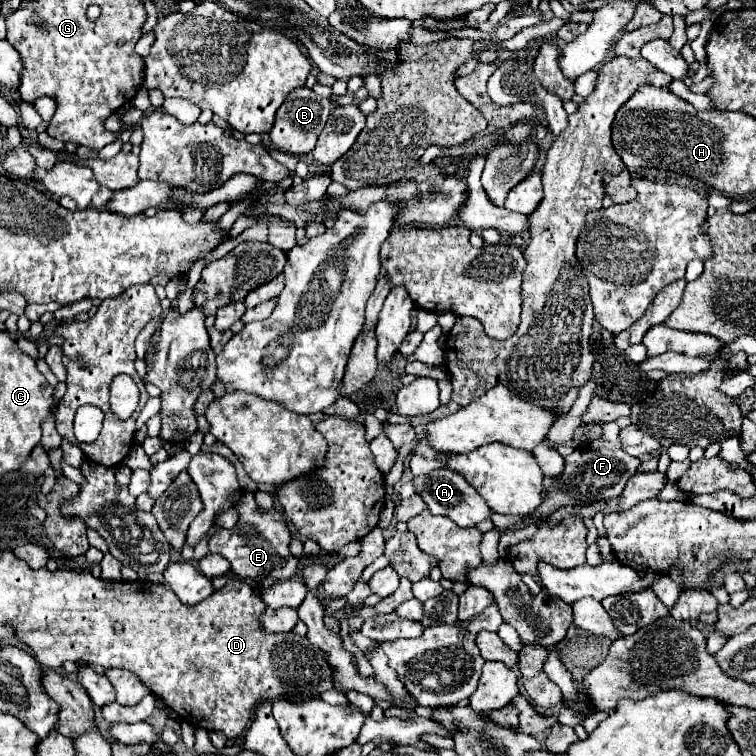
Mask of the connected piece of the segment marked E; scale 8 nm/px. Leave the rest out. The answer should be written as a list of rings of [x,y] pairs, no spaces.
[[[244,492],[242,498],[236,504],[238,510],[238,522],[234,528],[230,530],[216,530],[210,540],[208,540],[208,548],[212,554],[220,554],[230,562],[232,572],[236,572],[236,576],[244,578],[244,580],[266,580],[270,578],[270,582],[280,582],[280,580],[288,580],[292,578],[292,570],[290,570],[290,562],[288,558],[292,556],[288,544],[292,540],[292,534],[288,530],[288,524],[284,520],[284,516],[276,508],[262,512],[254,500],[252,492]]]

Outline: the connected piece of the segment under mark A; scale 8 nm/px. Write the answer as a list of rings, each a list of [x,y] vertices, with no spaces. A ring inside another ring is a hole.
[[[434,470],[430,474],[414,476],[412,484],[414,484],[414,490],[418,492],[418,496],[424,500],[426,508],[430,510],[430,514],[434,514],[434,516],[446,516],[446,518],[454,520],[462,528],[476,526],[480,520],[490,518],[490,514],[492,514],[492,510],[478,496],[478,492],[460,474],[456,474],[452,470]]]

